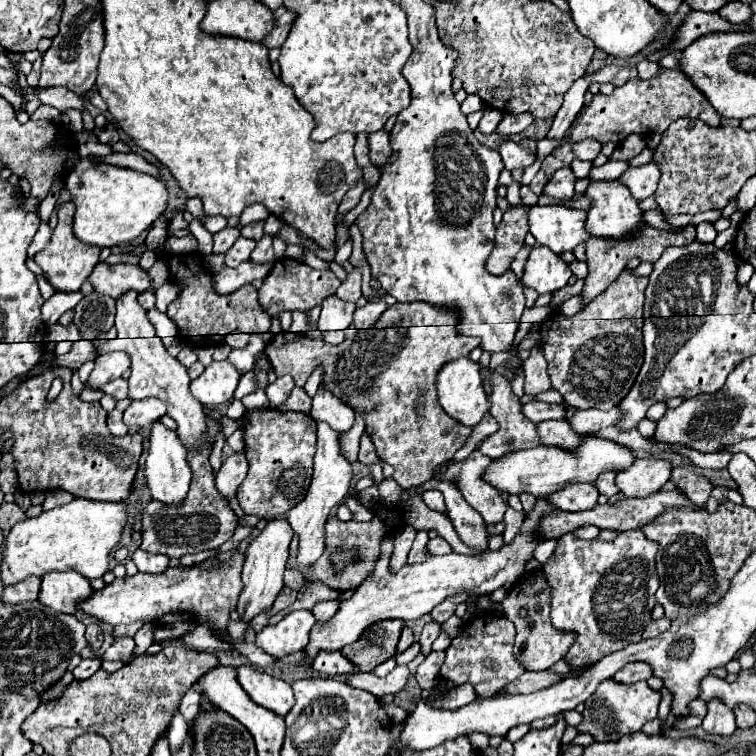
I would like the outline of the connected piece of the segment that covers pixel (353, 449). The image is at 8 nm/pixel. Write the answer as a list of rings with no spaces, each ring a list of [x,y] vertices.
[[[360,410],[360,412],[356,412],[356,422],[354,422],[354,426],[342,436],[342,448],[344,448],[344,456],[348,456],[348,458],[352,458],[352,462],[356,462],[358,460],[358,444],[360,444],[360,436],[364,434],[364,416],[362,416],[364,412]]]

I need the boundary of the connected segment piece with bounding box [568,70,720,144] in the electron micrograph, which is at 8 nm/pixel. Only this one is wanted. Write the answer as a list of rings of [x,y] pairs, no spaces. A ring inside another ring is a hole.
[[[662,70],[658,76],[650,80],[628,80],[624,86],[614,88],[612,94],[596,94],[590,106],[584,106],[568,128],[568,142],[578,142],[584,138],[596,138],[602,144],[606,142],[622,142],[628,134],[662,134],[674,120],[690,116],[700,118],[710,126],[720,124],[720,114],[714,112],[712,104],[708,104],[706,96],[686,78],[680,70]]]

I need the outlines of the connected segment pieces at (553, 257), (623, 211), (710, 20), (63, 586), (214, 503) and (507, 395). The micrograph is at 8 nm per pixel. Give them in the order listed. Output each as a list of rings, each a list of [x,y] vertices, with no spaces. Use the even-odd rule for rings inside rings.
[[[536,244],[526,260],[522,284],[534,288],[538,294],[556,292],[568,284],[572,272],[568,264],[550,248]]]
[[[620,180],[592,182],[586,196],[592,202],[586,220],[586,230],[592,232],[592,236],[618,240],[628,238],[638,228],[642,210]]]
[[[690,12],[686,16],[686,22],[682,24],[682,28],[676,32],[676,42],[664,50],[658,52],[656,56],[650,56],[650,60],[660,60],[664,54],[672,52],[672,50],[684,50],[686,46],[690,46],[696,38],[704,36],[704,34],[712,34],[712,32],[752,32],[750,24],[728,24],[726,20],[722,20],[718,16],[718,12]]]
[[[50,572],[42,576],[38,600],[56,612],[76,614],[78,604],[86,600],[90,592],[90,582],[76,572]]]
[[[206,416],[206,432],[196,448],[188,450],[188,464],[192,468],[192,484],[188,496],[180,504],[162,504],[160,500],[150,500],[142,512],[142,544],[140,548],[152,554],[166,554],[170,558],[180,558],[184,554],[196,554],[200,550],[212,550],[222,546],[236,530],[238,516],[228,506],[228,500],[218,494],[214,478],[216,472],[208,458],[222,426],[214,418]]]
[[[480,368],[480,374],[482,374],[482,380],[492,386],[492,392],[488,394],[488,400],[490,400],[490,414],[492,414],[492,416],[498,420],[498,424],[500,424],[500,430],[498,430],[496,434],[492,434],[492,436],[488,436],[486,440],[482,440],[480,450],[482,450],[486,456],[490,456],[490,458],[496,460],[496,458],[502,458],[508,450],[522,450],[522,448],[534,448],[534,446],[538,446],[538,432],[536,432],[536,428],[534,428],[534,422],[526,420],[526,416],[522,414],[522,404],[520,404],[518,396],[512,392],[510,382],[508,382],[502,374],[498,374],[498,372],[490,370],[490,368]]]

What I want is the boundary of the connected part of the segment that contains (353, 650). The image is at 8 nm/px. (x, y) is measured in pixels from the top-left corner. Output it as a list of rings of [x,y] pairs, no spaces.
[[[402,620],[380,622],[378,632],[364,632],[358,642],[342,648],[340,652],[350,658],[362,672],[372,672],[380,662],[396,654]]]

